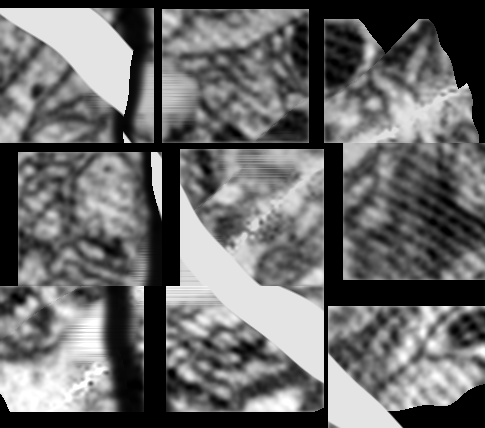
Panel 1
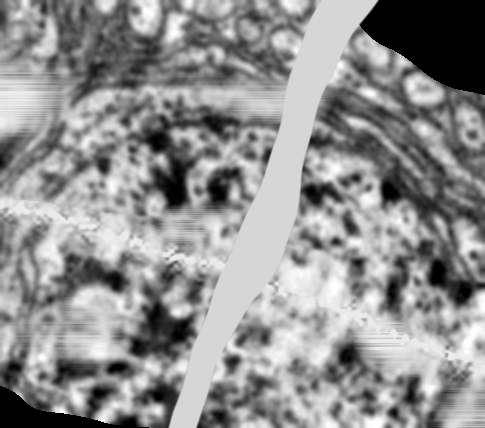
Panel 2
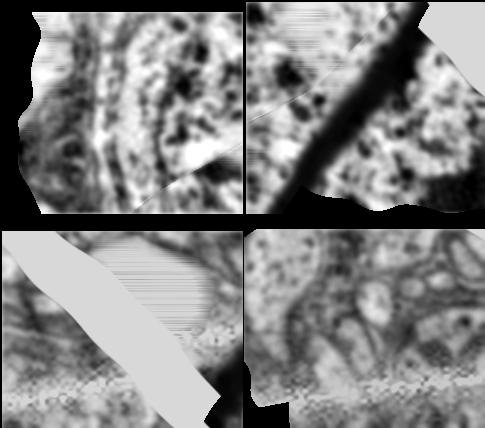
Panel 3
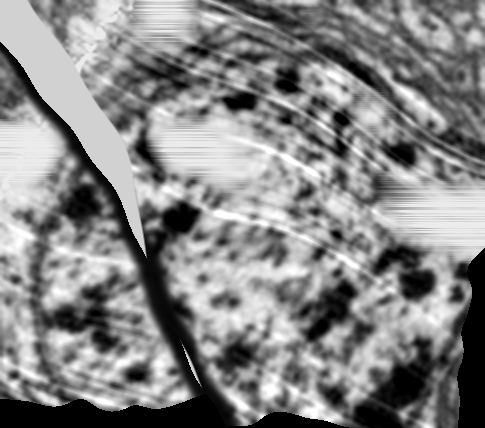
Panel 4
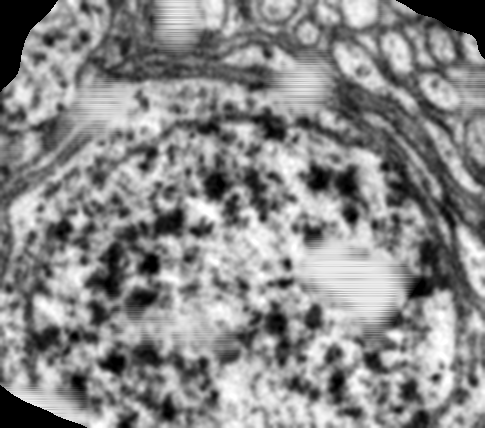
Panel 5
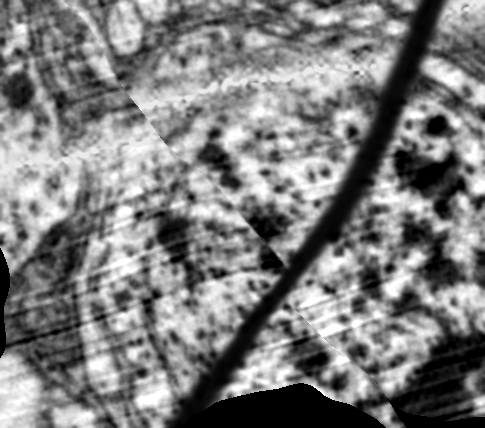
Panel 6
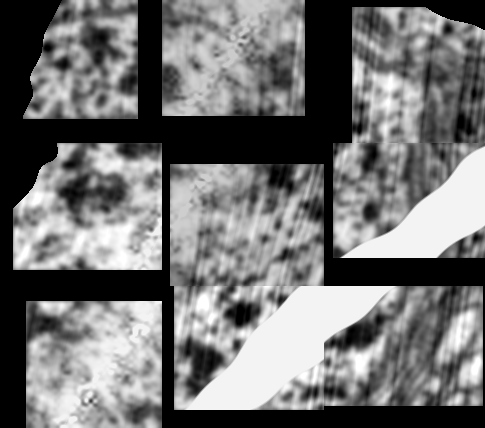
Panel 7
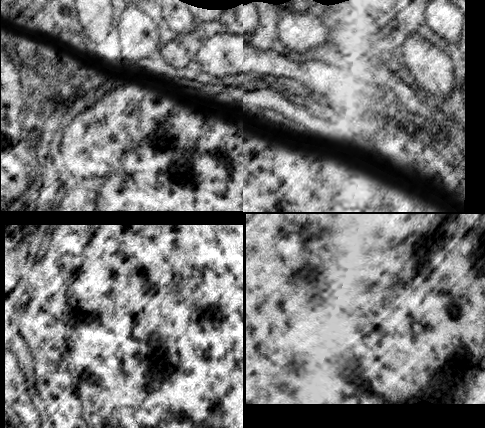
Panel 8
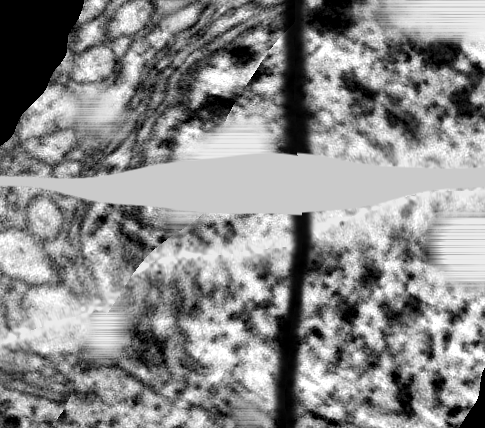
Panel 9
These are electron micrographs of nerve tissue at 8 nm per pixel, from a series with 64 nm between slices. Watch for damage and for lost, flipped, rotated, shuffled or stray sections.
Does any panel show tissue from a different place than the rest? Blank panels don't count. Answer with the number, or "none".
1

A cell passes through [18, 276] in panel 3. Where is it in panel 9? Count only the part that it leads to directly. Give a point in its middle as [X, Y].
[36, 113]

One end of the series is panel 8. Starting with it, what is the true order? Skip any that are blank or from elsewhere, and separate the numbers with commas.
8, 2, 5, 7, 9, 6, 4, 3

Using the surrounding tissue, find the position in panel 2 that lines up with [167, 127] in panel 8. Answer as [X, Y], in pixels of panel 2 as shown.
[171, 131]

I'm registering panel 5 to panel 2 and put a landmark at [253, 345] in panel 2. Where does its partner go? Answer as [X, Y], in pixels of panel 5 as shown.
[179, 305]

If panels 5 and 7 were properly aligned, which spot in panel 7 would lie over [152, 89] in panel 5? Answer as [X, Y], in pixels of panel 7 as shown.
[417, 113]

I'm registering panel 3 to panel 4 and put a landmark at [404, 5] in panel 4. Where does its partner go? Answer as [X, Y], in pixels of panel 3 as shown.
[218, 241]

